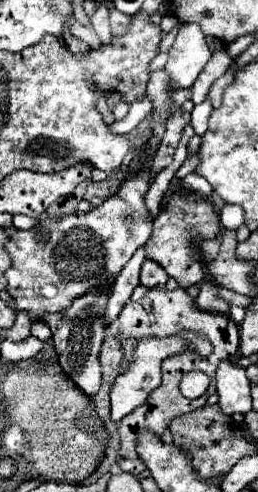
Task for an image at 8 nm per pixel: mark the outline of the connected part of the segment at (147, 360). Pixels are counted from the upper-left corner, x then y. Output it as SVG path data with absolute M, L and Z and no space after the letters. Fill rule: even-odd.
M185 333L185 339L181 335L173 335L173 337L167 337L167 339L151 339L149 337L149 339L137 341L133 363L125 369L125 373L119 375L119 379L115 379L115 383L111 387L111 419L115 423L119 423L125 415L135 411L139 405L143 405L149 399L149 395L161 383L161 361L165 357L169 357L171 353L181 351L183 347L191 347L199 355L209 355L211 349L213 349L211 343L205 337L197 335L197 333Z

